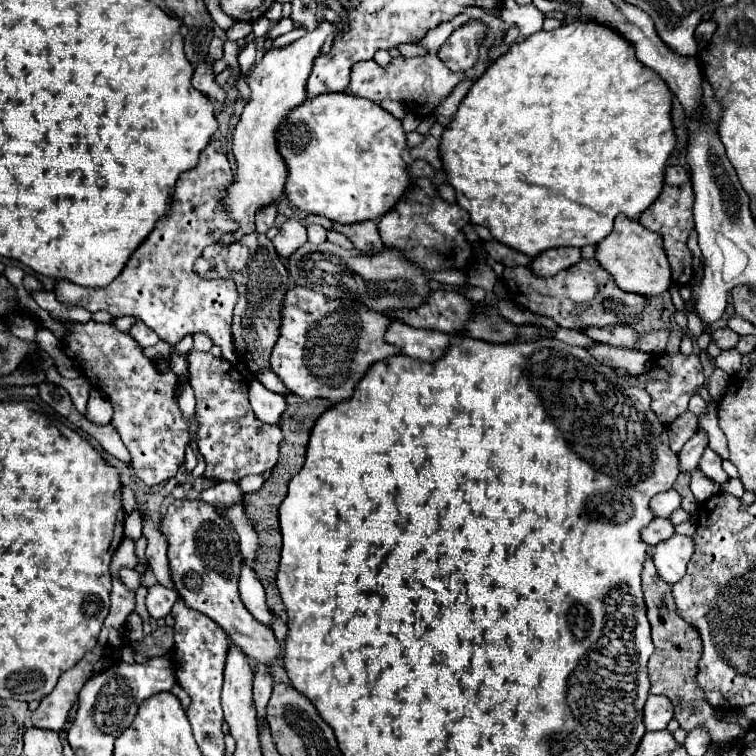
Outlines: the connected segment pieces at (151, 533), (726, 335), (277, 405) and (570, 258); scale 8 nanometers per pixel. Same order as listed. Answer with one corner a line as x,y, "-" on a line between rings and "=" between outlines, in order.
144,519
144,531
142,533
148,539
146,557
150,559
150,569
154,571
160,585
174,589
172,587
172,573
168,567
168,541
166,541
166,537
148,519
=
724,327
724,329
716,329
716,331
712,333
712,339
716,341
716,345
718,345
720,349
732,349
732,347
736,347
740,335
734,333
732,329
=
258,379
250,381
250,405
256,417
264,423
278,423
280,415
286,411
286,399
266,389
=
556,247
556,249
548,249
548,251
540,253
532,261
530,267
540,277
552,277
552,275
576,265
578,261
582,261
582,253
578,247

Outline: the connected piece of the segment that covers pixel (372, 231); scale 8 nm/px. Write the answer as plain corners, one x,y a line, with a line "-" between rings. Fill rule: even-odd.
332,221
332,229
346,235
354,243
354,247
360,251
380,253
380,249
382,249
380,233
378,233
374,221
362,221
362,223
354,223
354,225
340,225
340,223

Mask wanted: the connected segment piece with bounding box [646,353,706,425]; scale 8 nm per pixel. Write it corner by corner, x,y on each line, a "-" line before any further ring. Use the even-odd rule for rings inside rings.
662,353
656,361
670,371
670,379
666,383
650,381
646,391
652,397
652,409
668,425
688,409
690,397
700,385
704,385
706,377
696,353
690,357
684,357
682,353

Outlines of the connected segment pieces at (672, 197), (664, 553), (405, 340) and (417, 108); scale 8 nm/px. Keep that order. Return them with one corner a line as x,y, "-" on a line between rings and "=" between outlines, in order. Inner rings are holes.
672,165
666,169
666,179
664,179
664,189
660,193
660,197
652,203
650,209
646,209
640,215
640,223
650,229
656,231
658,235
662,235
664,239
664,249
672,267
672,281
674,285
686,285
690,283
690,251
686,247
688,235
690,231
694,231
694,221
692,221
692,205
694,205
694,189
692,189
692,179
690,179
690,171
680,167
680,165
=
672,535
670,539
658,543
654,547
654,565
658,569
658,575
668,581
676,583
686,573
686,565
694,553
694,541
682,535
=
396,319
390,321
384,335
384,341
396,345
404,355
410,355
420,361
436,361
444,355
446,347
450,345
450,337
440,331
416,329
=
468,7
464,13
456,15
452,21
444,21
440,23
436,29
430,29
420,41
416,41
416,45
420,45
426,55
422,57
394,57
386,67
380,67
378,63
374,61
358,61
354,67
352,67
352,73
350,73
350,85
348,85
348,91
356,97
366,97
366,99
372,99
376,103
380,103
382,99
392,99
392,101
400,101
406,105
406,111
410,113
416,113
416,117
428,117
432,115
438,105
454,91
454,87
462,81
468,81
468,79
478,79
486,67
490,65
490,59
488,59
488,51
494,45
502,45
504,43
504,21
500,15
494,13
494,9
484,9
484,7
-
470,19
482,19
486,25
490,25
490,39
482,42
480,46
479,59
468,73
452,73
438,57
438,49
440,45
452,35
452,31
460,25
464,25
466,21

